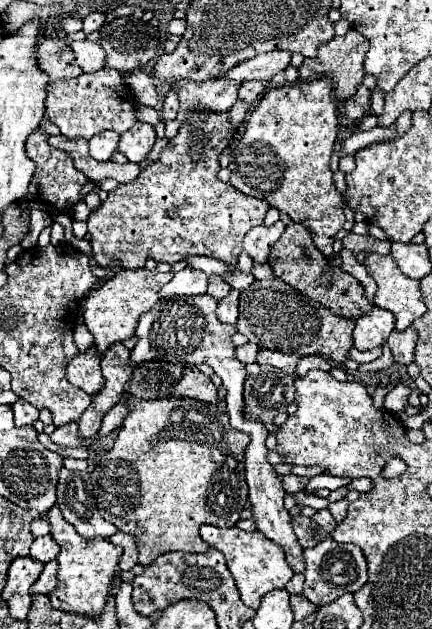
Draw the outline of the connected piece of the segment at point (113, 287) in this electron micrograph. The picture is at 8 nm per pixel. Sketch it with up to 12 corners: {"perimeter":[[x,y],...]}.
{"perimeter":[[120,270],[82,304],[98,354],[132,338],[174,276]]}

